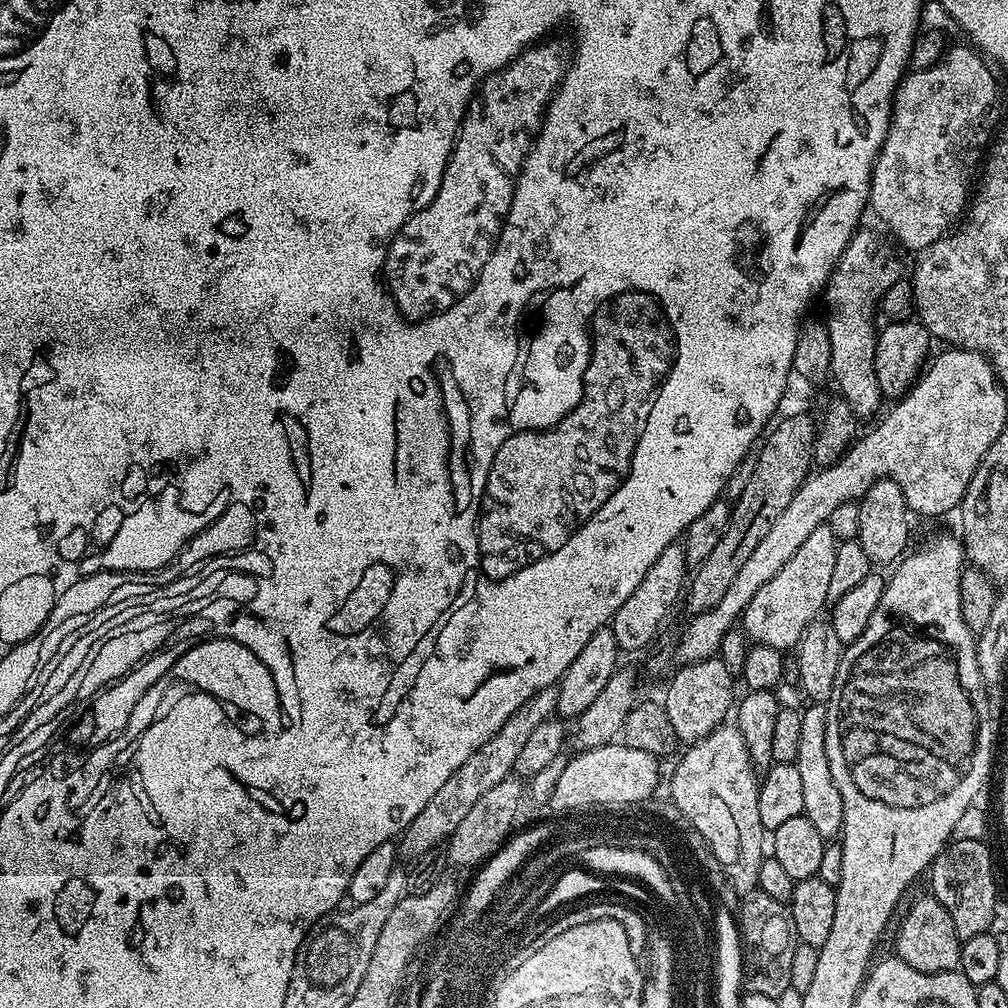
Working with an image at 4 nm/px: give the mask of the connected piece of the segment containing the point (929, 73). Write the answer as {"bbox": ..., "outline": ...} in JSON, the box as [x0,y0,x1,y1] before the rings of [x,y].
{"bbox":[868,43,996,250],"outline":[[[967,43],[964,44],[958,45],[957,48],[949,47],[936,64],[928,69],[909,71],[901,80],[900,85],[896,87],[896,96],[892,100],[892,121],[888,124],[888,133],[872,167],[872,181],[868,191],[871,211],[876,211],[877,218],[896,235],[897,242],[904,248],[919,250],[930,246],[934,241],[942,239],[949,229],[965,215],[970,203],[970,193],[973,191],[974,181],[978,176],[978,169],[985,159],[986,149],[994,136],[992,119],[996,116],[996,80],[992,77],[991,70],[988,69],[989,61],[975,47],[969,46]]]}

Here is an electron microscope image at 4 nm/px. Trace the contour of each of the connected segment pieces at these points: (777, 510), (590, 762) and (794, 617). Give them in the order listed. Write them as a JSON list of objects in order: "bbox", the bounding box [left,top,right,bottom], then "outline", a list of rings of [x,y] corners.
[{"bbox":[686,415,817,613],"outline":[[[811,415],[785,416],[777,419],[775,424],[763,437],[759,445],[760,452],[755,453],[757,465],[754,474],[747,479],[746,488],[742,490],[740,498],[732,504],[732,517],[726,526],[726,534],[722,534],[722,542],[714,546],[710,558],[695,565],[687,581],[686,600],[688,596],[688,604],[693,608],[693,613],[705,612],[722,602],[722,594],[730,590],[730,582],[734,582],[738,570],[742,570],[746,558],[754,554],[758,542],[766,538],[770,526],[774,526],[782,510],[790,506],[790,498],[794,498],[796,491],[810,475],[814,464],[817,421]]]},{"bbox":[550,742,660,812],"outline":[[[623,742],[577,751],[552,791],[550,808],[564,812],[567,808],[592,808],[595,804],[633,806],[651,801],[652,791],[660,784],[660,764],[654,754],[634,750]]]},{"bbox":[742,524,838,649],"outline":[[[828,524],[818,526],[810,538],[802,542],[798,554],[794,554],[794,558],[790,558],[790,562],[786,562],[786,566],[782,566],[782,570],[778,570],[778,574],[754,594],[742,617],[742,631],[753,645],[795,649],[808,625],[821,615],[820,607],[828,600],[830,570],[834,570],[838,543],[838,537],[830,529]]]}]

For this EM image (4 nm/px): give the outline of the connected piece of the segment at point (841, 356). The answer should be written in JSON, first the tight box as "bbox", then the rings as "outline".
{"bbox":[822,230,901,418],"outline":[[[857,230],[853,232],[846,250],[842,250],[828,283],[824,285],[822,301],[828,311],[826,323],[832,351],[830,376],[840,383],[839,395],[857,418],[875,417],[881,411],[882,393],[874,370],[878,324],[872,321],[872,315],[877,315],[881,294],[894,286],[901,276],[899,262],[884,249],[883,242],[872,232]]]}

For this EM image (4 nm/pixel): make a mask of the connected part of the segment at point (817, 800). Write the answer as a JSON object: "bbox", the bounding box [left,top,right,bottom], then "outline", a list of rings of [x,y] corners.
{"bbox":[795,702,844,842],"outline":[[[812,702],[808,706],[809,708],[803,709],[802,712],[802,734],[800,734],[798,758],[795,762],[802,781],[802,806],[804,807],[802,815],[814,825],[814,830],[818,830],[818,834],[822,834],[824,841],[832,842],[843,833],[844,815],[842,814],[842,794],[838,794],[838,786],[834,786],[834,774],[830,774],[830,758],[826,758],[826,714],[828,709],[820,702]]]}

